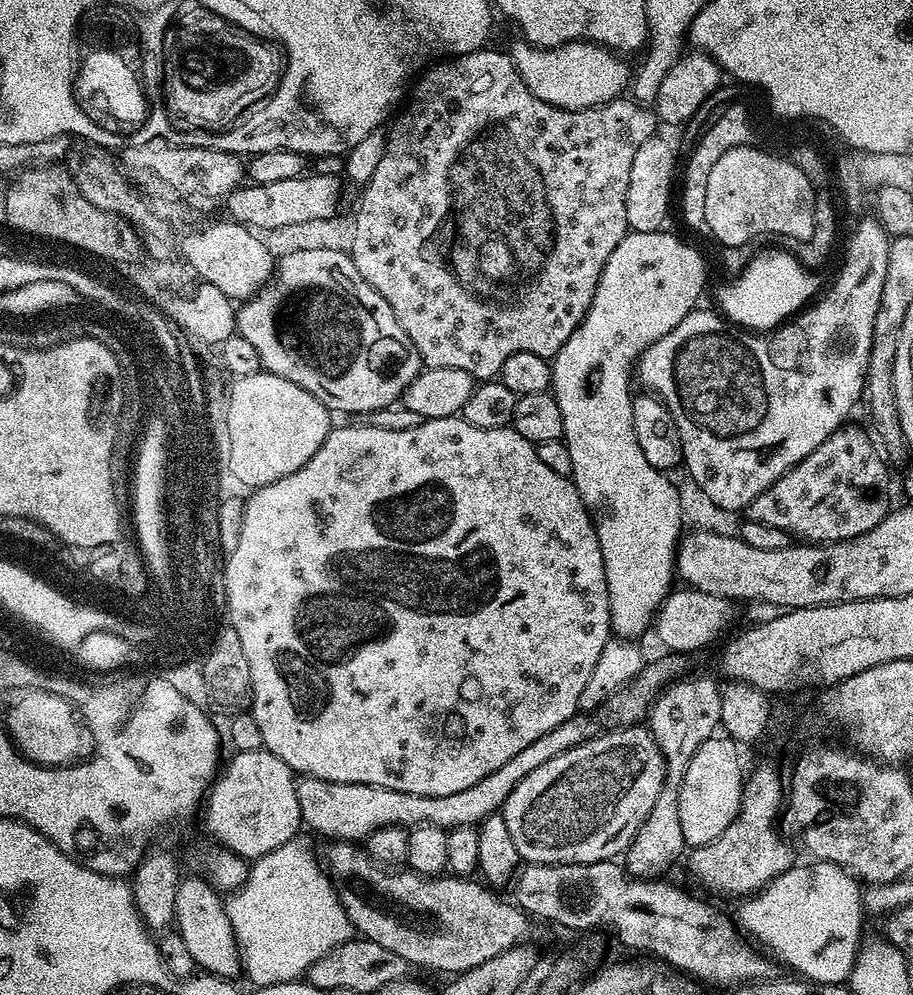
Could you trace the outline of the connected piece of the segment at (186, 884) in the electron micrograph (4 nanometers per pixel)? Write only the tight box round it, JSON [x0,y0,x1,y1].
[174,875,242,978]

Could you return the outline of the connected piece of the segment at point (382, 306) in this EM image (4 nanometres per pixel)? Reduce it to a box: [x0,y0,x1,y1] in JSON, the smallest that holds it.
[236,250,422,414]

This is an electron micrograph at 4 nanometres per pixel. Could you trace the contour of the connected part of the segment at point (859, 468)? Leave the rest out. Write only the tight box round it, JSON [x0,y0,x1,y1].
[747,426,890,546]

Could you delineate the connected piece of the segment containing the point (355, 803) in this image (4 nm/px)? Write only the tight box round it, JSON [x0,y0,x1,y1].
[296,715,602,842]

